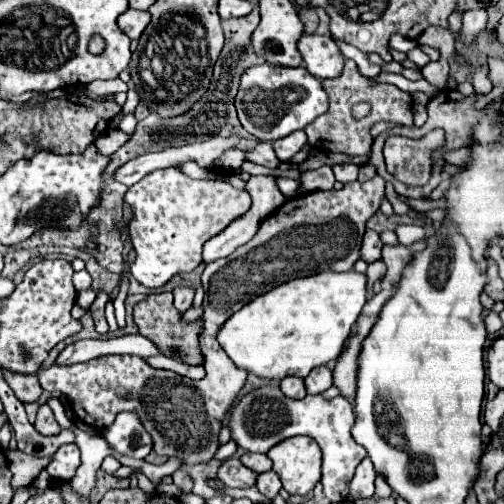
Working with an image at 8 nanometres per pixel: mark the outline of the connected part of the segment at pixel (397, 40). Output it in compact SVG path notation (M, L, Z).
M392 35L390 37L390 43L388 43L392 49L396 49L396 51L402 51L402 53L408 53L410 49L414 49L418 43L414 41L414 39L406 39L406 37L402 37L402 35Z

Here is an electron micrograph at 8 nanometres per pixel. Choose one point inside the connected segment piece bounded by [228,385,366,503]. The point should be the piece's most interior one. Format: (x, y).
(255, 423)

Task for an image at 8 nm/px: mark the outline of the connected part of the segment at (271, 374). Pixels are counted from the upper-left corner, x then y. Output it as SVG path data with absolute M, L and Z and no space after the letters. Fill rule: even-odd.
M320 271L318 275L300 277L286 281L272 291L256 297L252 303L244 305L240 311L236 311L220 329L218 343L226 351L226 355L242 369L258 375L268 377L274 381L280 381L288 375L306 377L314 367L326 365L328 361L338 359L344 341L350 335L352 325L356 323L364 303L366 303L366 275L346 271Z

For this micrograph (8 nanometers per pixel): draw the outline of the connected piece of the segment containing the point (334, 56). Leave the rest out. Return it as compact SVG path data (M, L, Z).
M302 35L298 41L300 55L306 63L306 69L318 79L334 79L342 75L344 55L340 53L332 37L322 35Z

